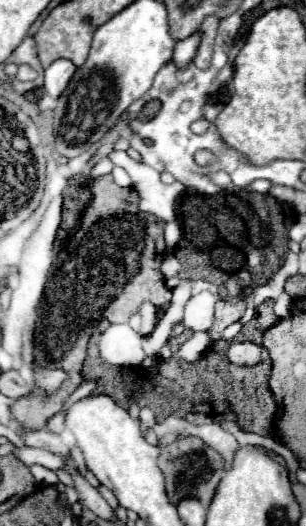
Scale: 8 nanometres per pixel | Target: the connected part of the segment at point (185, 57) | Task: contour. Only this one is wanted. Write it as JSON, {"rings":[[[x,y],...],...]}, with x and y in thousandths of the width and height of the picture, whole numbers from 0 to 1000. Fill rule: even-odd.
{"rings":[[[631,63],[624,70],[611,70],[598,78],[578,78],[572,101],[565,101],[565,120],[585,124],[585,127],[605,127],[637,108],[644,86],[650,86],[650,63]]]}

